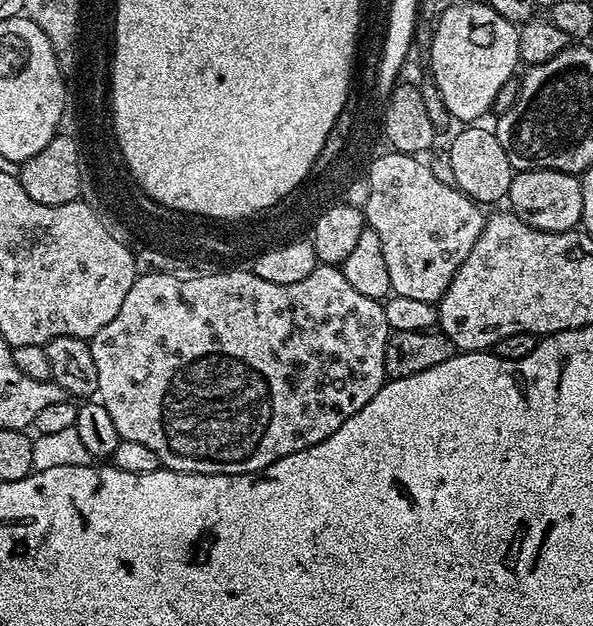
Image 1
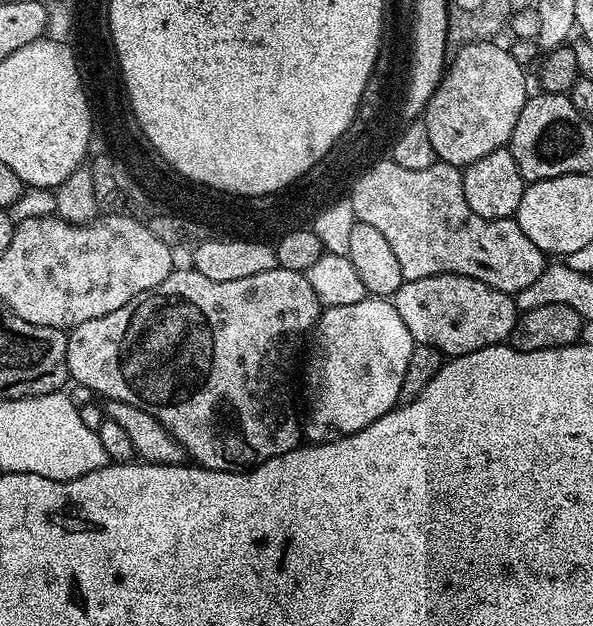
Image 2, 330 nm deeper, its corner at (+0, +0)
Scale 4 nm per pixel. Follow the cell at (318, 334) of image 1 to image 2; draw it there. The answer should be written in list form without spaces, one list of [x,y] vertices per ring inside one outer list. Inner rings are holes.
[[[279,266],[270,270],[262,270],[262,274],[253,274],[250,278],[238,278],[234,282],[214,282],[214,278],[206,278],[206,274],[195,270],[180,272],[174,270],[158,286],[130,298],[126,306],[106,314],[102,318],[90,318],[90,322],[82,322],[77,328],[67,333],[66,366],[69,377],[75,383],[88,386],[97,397],[104,396],[105,401],[117,400],[130,402],[130,406],[138,406],[138,410],[146,410],[168,433],[179,442],[185,453],[192,456],[201,468],[213,468],[215,472],[234,472],[247,470],[255,465],[264,464],[270,458],[281,456],[297,447],[302,440],[302,424],[296,421],[296,412],[292,409],[292,400],[288,397],[288,388],[284,383],[288,380],[288,372],[284,367],[288,364],[288,355],[296,344],[296,339],[305,332],[313,331],[320,319],[322,303],[310,286],[305,273],[286,270]]]

